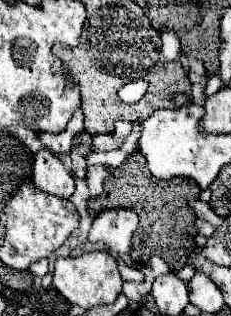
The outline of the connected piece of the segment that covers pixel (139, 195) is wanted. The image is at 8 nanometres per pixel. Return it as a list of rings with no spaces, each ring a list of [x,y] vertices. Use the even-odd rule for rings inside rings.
[[[134,152],[132,156],[128,156],[122,166],[112,170],[112,174],[114,174],[112,208],[134,208],[134,212],[140,216],[140,226],[134,236],[134,258],[142,262],[142,258],[158,254],[162,260],[170,264],[172,270],[180,270],[186,260],[184,254],[196,248],[196,242],[194,242],[196,214],[188,206],[188,200],[194,200],[200,194],[200,188],[196,188],[196,182],[180,180],[180,178],[164,182],[164,180],[152,178],[146,166],[146,160],[140,152]]]

